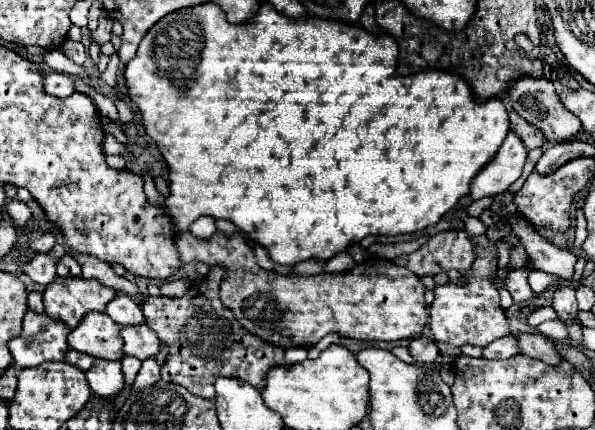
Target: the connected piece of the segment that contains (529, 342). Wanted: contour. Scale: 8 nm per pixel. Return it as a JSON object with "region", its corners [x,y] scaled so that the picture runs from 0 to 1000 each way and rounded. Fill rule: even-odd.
{"region":[[[874,774],[867,784],[867,793],[871,793],[874,821],[884,826],[884,830],[908,835],[914,844],[941,844],[945,840],[941,826],[934,826],[928,798],[904,774]]]}

